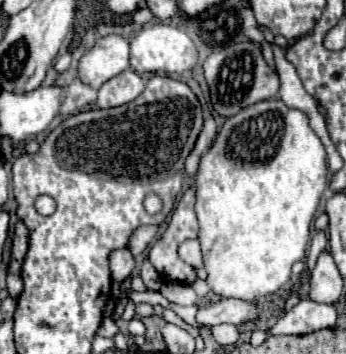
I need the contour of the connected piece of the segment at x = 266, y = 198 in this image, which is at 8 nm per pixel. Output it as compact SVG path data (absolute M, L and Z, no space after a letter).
M270 98L266 102L256 102L254 106L246 106L246 110L240 110L238 114L234 114L234 118L226 118L226 122L222 124L222 130L216 136L214 144L202 156L200 168L198 168L196 176L194 176L194 182L196 182L196 216L198 216L198 224L200 224L198 240L200 240L200 246L202 246L204 264L206 264L206 272L208 272L206 282L210 284L214 294L218 294L222 298L254 300L254 298L260 298L260 296L266 296L266 294L272 294L272 292L280 290L288 282L292 264L302 260L304 254L306 254L306 246L310 242L310 222L312 222L312 218L316 214L322 192L326 188L326 174L328 174L326 150L324 150L320 138L316 136L316 132L310 128L310 118L308 118L306 112L288 108L278 98Z

